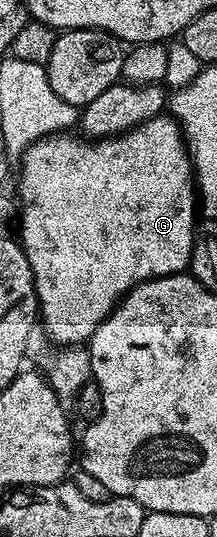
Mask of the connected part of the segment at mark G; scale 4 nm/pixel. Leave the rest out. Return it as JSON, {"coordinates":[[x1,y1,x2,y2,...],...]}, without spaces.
{"coordinates":[[174,118,146,119,144,123,132,127,130,131,124,131,122,135,94,141,83,139,74,139,71,133,48,135,46,139,37,140,21,156,23,168,19,171,19,195,17,194,18,202,21,204,21,214,17,219,17,231,19,227,17,239,26,252,27,261,31,266,41,326,55,345,86,344,90,340,91,334,115,310,119,300,127,292,132,291,137,284,147,283,151,279,160,279,166,275,186,272,188,270,187,262,191,259,191,222,195,219,195,211,197,215,197,195,193,190,193,164,183,129]]}

